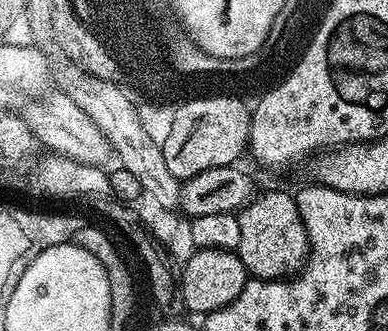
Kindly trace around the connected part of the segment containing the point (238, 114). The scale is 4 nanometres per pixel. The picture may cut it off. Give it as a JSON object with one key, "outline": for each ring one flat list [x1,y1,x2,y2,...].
{"outline":[[231,100,203,101,187,105,182,111,175,118,175,129,161,137,169,175,184,183,199,172,235,165,240,160,240,145,243,145,244,133,247,133,247,116,240,104]]}

